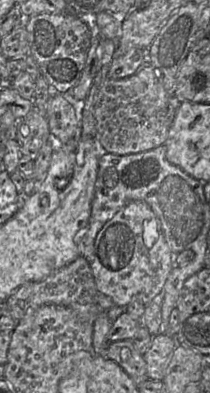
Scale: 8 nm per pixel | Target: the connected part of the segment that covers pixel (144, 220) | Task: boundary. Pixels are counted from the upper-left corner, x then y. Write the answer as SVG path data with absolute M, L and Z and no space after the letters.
M131 201L105 223L96 236L94 259L90 266L97 290L109 296L114 306L125 308L132 301L141 301L147 305L153 300L159 300L167 277L174 267L174 255L164 238L158 217L147 203Z

